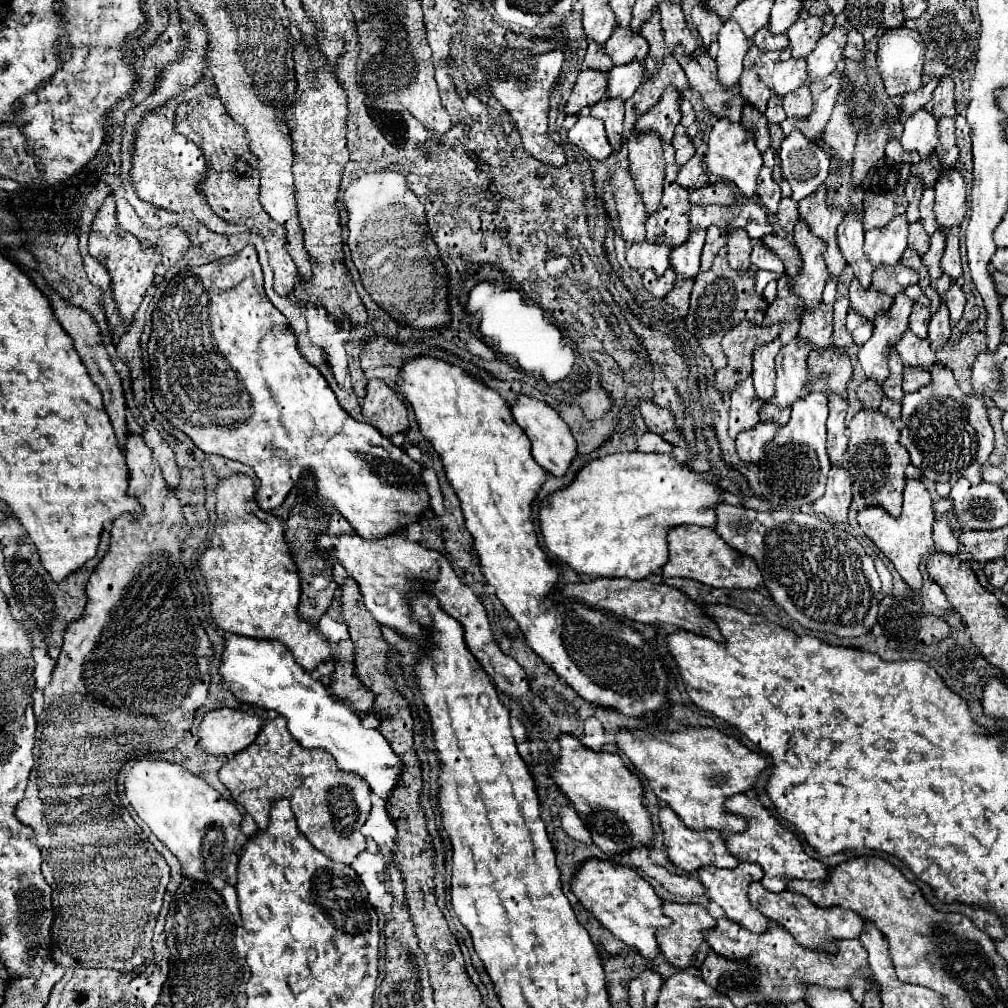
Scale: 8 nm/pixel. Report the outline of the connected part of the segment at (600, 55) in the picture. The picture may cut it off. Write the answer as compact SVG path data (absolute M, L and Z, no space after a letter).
M595 41L589 43L589 49L587 49L587 55L585 55L585 61L583 61L583 67L595 67L595 69L601 69L601 71L609 71L613 67L613 61L607 53L603 53L605 49L601 45L597 45Z

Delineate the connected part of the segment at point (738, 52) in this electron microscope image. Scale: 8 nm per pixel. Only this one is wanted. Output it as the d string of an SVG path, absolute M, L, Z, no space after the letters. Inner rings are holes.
M731 19L725 21L719 31L719 53L715 57L719 69L719 83L725 85L725 89L737 85L739 75L743 71L743 57L749 47L751 41L741 31L741 27Z

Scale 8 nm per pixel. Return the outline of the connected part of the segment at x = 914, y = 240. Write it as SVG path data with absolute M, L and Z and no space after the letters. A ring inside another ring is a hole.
M921 221L911 223L911 225L909 225L909 245L915 247L915 249L923 255L923 253L927 253L929 243L931 243L931 237L925 233Z

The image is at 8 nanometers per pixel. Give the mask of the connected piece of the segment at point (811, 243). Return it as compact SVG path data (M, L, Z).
M801 219L795 223L793 239L795 239L795 245L799 247L803 269L799 275L791 277L791 285L793 285L793 293L805 301L803 305L803 311L805 311L805 309L813 309L813 305L819 305L825 281L829 279L827 265L823 261L823 253L827 245Z

